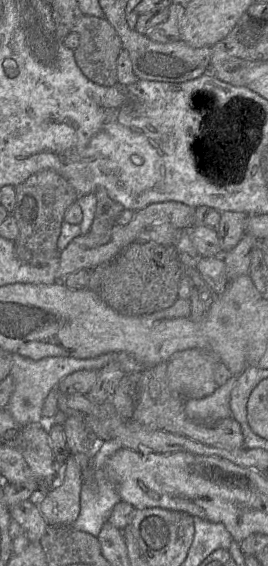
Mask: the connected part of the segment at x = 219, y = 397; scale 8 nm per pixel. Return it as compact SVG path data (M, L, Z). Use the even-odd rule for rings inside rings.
M233 375L224 385L202 399L188 399L185 402L187 417L199 424L212 425L219 420L230 418L230 398L232 389L237 381Z

